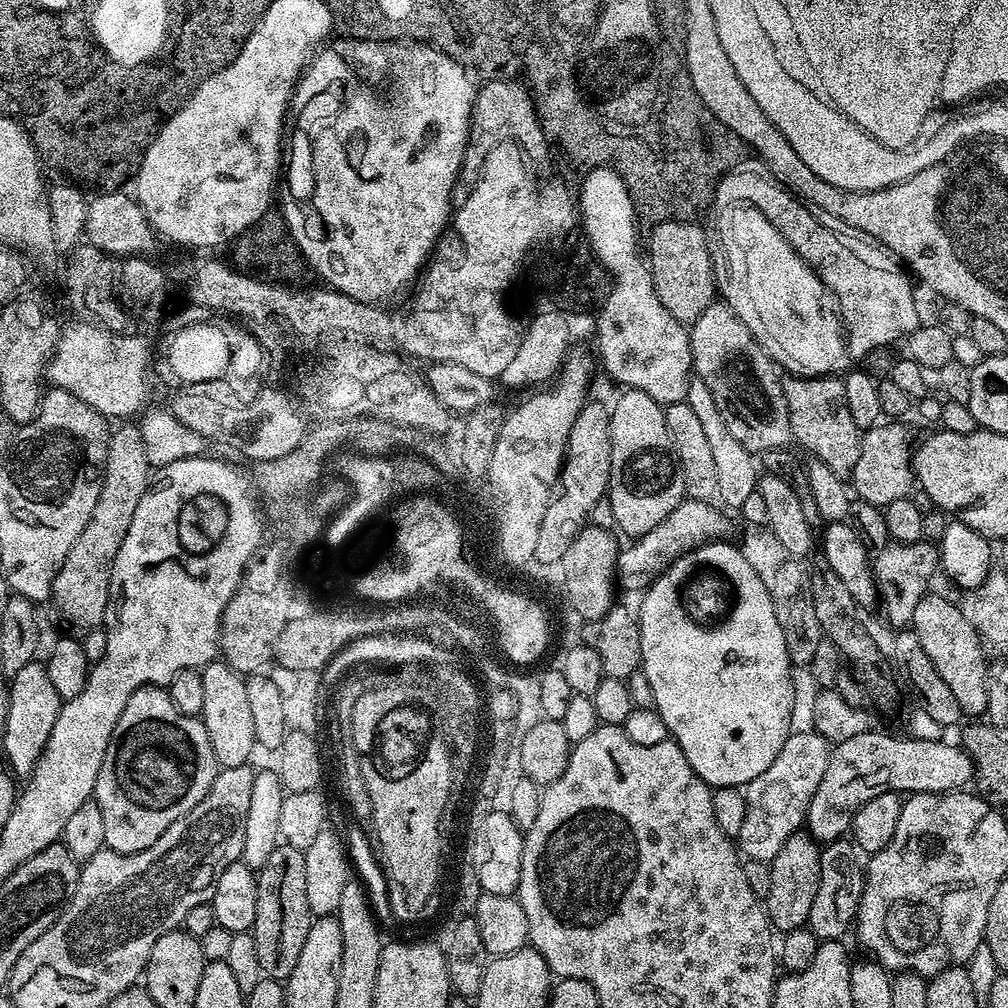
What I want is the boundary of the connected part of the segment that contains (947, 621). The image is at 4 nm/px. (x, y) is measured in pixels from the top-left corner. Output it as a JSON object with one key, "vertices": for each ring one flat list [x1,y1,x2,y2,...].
{"vertices":[[935,590,929,591,920,599,918,606,914,606,910,628,918,634,922,650,930,654,934,670,942,674,942,682,946,682,954,698,958,698,961,713,968,718,983,717,988,711,990,664,980,644,980,636,974,630,972,623,962,614,959,603,955,599,947,600,946,597,939,596]]}

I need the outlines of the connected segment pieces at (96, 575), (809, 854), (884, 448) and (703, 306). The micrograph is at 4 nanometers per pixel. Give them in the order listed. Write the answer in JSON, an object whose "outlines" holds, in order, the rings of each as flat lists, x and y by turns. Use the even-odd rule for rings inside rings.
{"outlines":[[[132,422,121,424,124,425,117,432,115,429,114,439,108,446,108,457,100,480,100,497,94,506,94,514,74,542,70,554,66,554,66,558,56,569,56,576,52,580,50,604,80,634,103,625,108,605,108,575,112,563,130,530,134,510,138,510,142,494,150,487,150,465,144,453,139,427]],[[801,830,786,838,782,850,774,854,768,864,770,870,770,894,766,898,768,922,777,933,792,932,808,923,810,906,814,906,814,894,820,881,821,845]],[[881,422,867,429,860,437,858,462,850,477,850,488,859,499,873,504,875,508,885,509,890,502,908,496,914,488,912,474,912,453,914,439,900,422]],[[671,220,655,225,652,232,652,260,650,267,653,285,662,305,685,326,691,325,702,310,706,310,717,299,716,272,712,269,712,252,704,237,701,225,686,220],[668,252,676,252,676,264,668,261]]]}

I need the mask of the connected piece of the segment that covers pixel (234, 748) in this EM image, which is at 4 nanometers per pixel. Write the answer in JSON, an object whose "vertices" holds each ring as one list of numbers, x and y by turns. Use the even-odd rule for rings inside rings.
{"vertices":[[217,658,199,669,202,678,202,710,200,716,214,750,214,758,220,768,242,766,251,761,252,751,258,745,254,734,254,722,250,715,250,705,246,695,245,677,235,672,227,662]]}

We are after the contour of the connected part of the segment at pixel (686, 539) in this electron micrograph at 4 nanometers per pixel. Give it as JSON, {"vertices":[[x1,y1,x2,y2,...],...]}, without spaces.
{"vertices":[[685,498,654,530,631,541,629,548,621,547,614,561,618,584,624,588,643,589,653,578,667,570,678,556,709,542,719,541,728,532,728,520,707,500]]}

